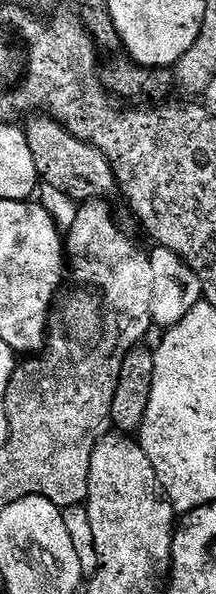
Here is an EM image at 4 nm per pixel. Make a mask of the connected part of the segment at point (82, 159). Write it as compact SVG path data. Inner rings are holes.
M33 117L24 124L27 145L31 145L31 157L35 157L35 169L40 182L54 187L61 195L77 201L101 199L118 190L117 178L113 175L107 157L90 143L75 137L62 123L52 117Z

